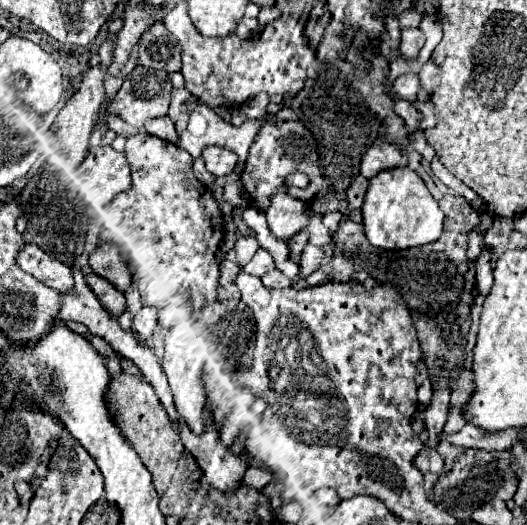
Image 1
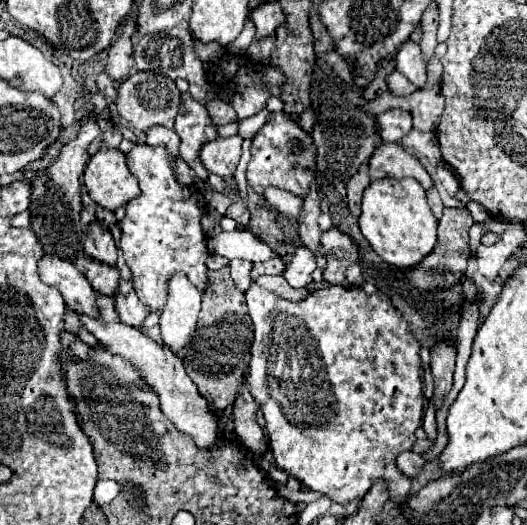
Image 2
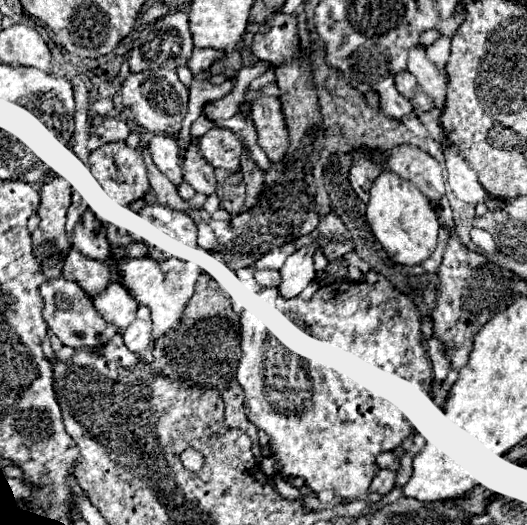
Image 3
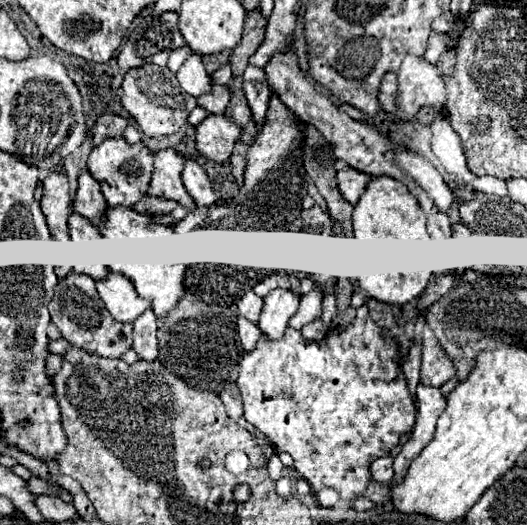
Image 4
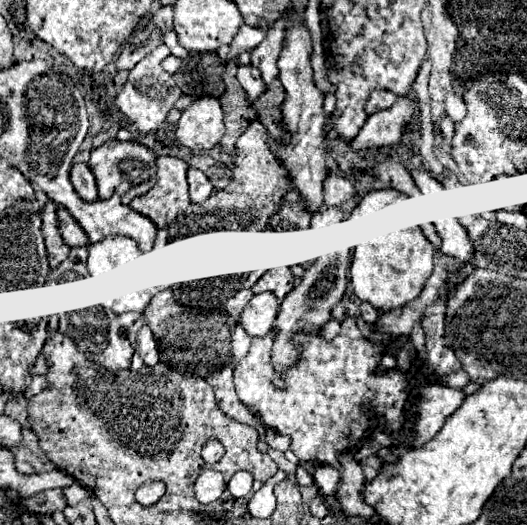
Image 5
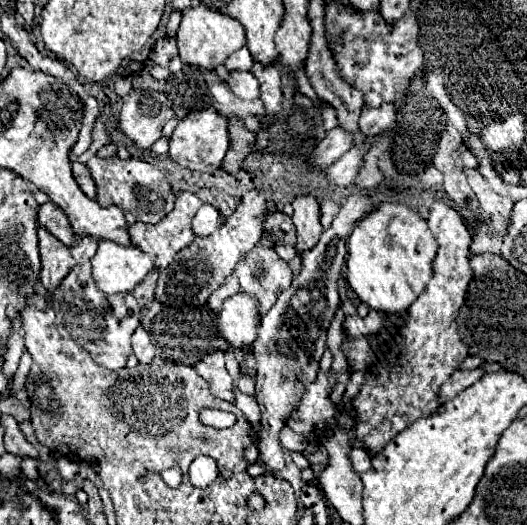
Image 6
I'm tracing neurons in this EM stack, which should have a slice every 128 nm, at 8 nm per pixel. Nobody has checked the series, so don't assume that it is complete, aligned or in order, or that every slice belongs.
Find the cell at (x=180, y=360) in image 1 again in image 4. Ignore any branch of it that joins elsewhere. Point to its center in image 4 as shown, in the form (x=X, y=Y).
(x=155, y=274)

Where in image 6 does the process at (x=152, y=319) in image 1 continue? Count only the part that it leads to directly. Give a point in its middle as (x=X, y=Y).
(x=117, y=269)

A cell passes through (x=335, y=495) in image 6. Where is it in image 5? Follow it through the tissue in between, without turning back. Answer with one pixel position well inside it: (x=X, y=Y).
(x=349, y=491)

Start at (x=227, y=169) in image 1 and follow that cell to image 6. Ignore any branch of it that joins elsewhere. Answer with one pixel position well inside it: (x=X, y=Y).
(x=201, y=140)

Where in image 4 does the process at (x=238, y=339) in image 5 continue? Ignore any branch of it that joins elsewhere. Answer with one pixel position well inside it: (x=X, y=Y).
(x=249, y=333)

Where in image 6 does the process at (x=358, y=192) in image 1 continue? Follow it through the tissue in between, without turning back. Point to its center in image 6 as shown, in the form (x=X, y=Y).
(x=329, y=210)

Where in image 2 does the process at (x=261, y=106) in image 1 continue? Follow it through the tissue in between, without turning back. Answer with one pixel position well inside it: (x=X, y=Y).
(x=253, y=100)

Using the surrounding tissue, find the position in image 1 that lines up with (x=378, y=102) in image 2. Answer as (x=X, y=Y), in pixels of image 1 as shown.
(x=375, y=98)

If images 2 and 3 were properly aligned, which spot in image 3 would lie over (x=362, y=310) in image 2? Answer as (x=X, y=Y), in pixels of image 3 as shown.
(x=370, y=299)

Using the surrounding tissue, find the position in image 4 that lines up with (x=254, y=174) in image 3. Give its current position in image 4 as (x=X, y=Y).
(x=249, y=168)

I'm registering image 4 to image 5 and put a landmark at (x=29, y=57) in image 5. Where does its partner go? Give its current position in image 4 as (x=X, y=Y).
(x=32, y=52)

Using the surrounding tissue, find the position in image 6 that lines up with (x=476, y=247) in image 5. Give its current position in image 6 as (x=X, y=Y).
(x=472, y=233)

